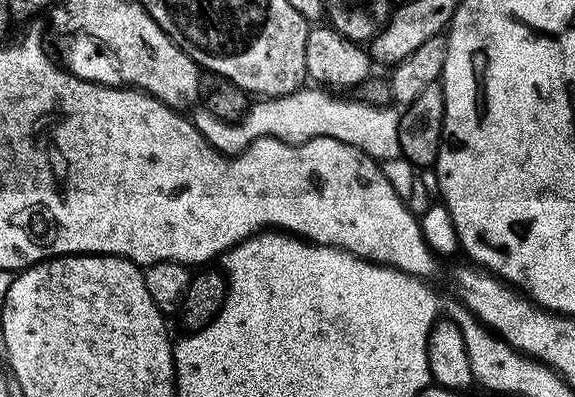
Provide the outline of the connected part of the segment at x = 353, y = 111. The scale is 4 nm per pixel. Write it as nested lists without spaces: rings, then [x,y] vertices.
[[[304,86],[298,92],[289,93],[288,96],[256,99],[248,107],[243,119],[236,120],[233,124],[217,119],[212,112],[206,110],[200,110],[196,116],[193,116],[193,123],[203,139],[224,156],[229,157],[245,151],[254,140],[259,140],[263,136],[272,136],[274,140],[283,140],[286,144],[293,145],[303,144],[306,140],[312,140],[318,136],[337,138],[349,146],[357,146],[376,162],[382,162],[383,173],[393,186],[393,190],[403,200],[410,201],[411,195],[415,192],[415,184],[417,188],[416,169],[409,161],[402,158],[391,160],[394,156],[400,155],[400,113],[391,106],[369,104],[357,98],[356,100],[338,100],[335,96],[338,95],[319,86]]]

